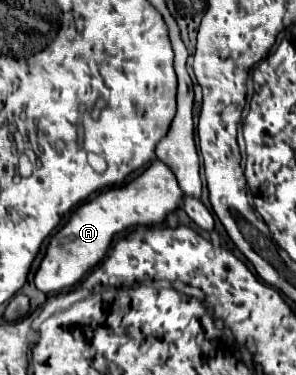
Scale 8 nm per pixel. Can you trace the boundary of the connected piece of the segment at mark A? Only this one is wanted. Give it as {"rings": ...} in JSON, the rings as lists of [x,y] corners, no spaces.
{"rings":[[[155,160],[137,178],[121,186],[109,188],[99,196],[95,196],[93,200],[81,204],[69,216],[67,224],[51,236],[47,244],[47,252],[33,276],[37,290],[49,294],[75,286],[83,278],[83,274],[107,254],[109,244],[117,232],[137,228],[143,224],[145,226],[161,224],[169,212],[181,208],[181,200],[183,200],[183,192],[179,190],[175,176],[171,176],[171,170],[165,164],[159,164],[159,160]]]}

